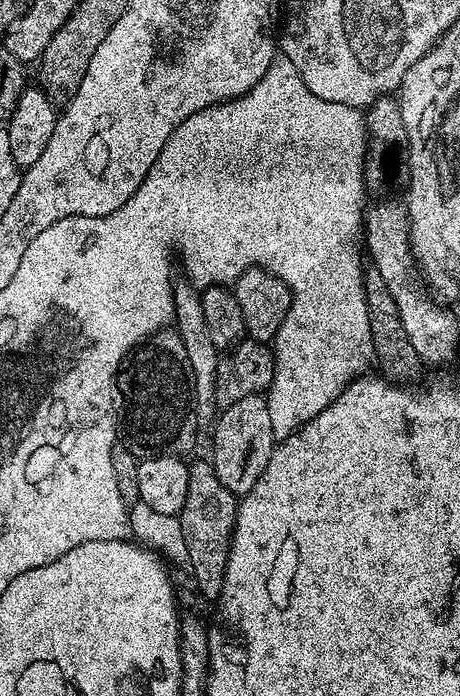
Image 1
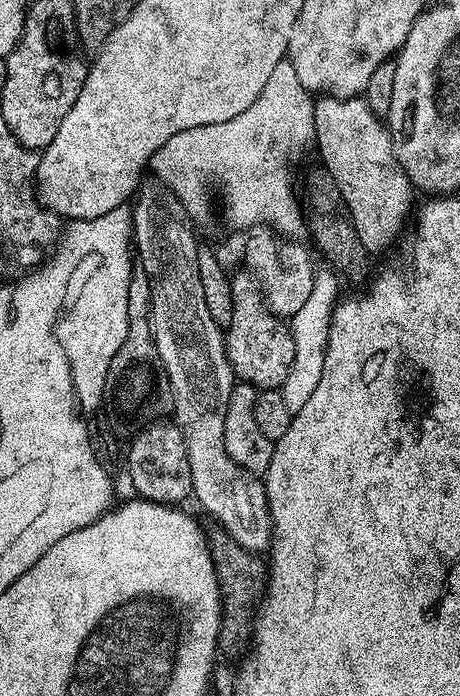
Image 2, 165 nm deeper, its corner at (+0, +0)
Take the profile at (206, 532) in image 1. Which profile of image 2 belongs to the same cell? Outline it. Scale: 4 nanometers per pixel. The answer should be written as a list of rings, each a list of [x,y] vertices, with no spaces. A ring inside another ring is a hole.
[[[219,526],[207,529],[208,549],[214,562],[216,577],[220,580],[220,630],[226,641],[236,639],[247,641],[256,605],[264,597],[266,564],[257,553],[238,546],[230,534]]]

